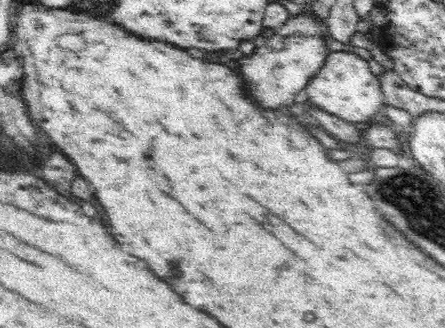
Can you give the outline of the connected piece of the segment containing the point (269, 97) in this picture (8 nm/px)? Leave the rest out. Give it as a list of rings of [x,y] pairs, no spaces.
[[[309,16],[287,18],[285,24],[278,25],[277,36],[265,40],[263,46],[255,48],[253,53],[245,55],[239,63],[241,76],[252,92],[257,104],[264,108],[285,108],[292,110],[296,106],[295,96],[305,88],[305,84],[323,68],[329,53],[325,36],[329,35],[328,25]]]

